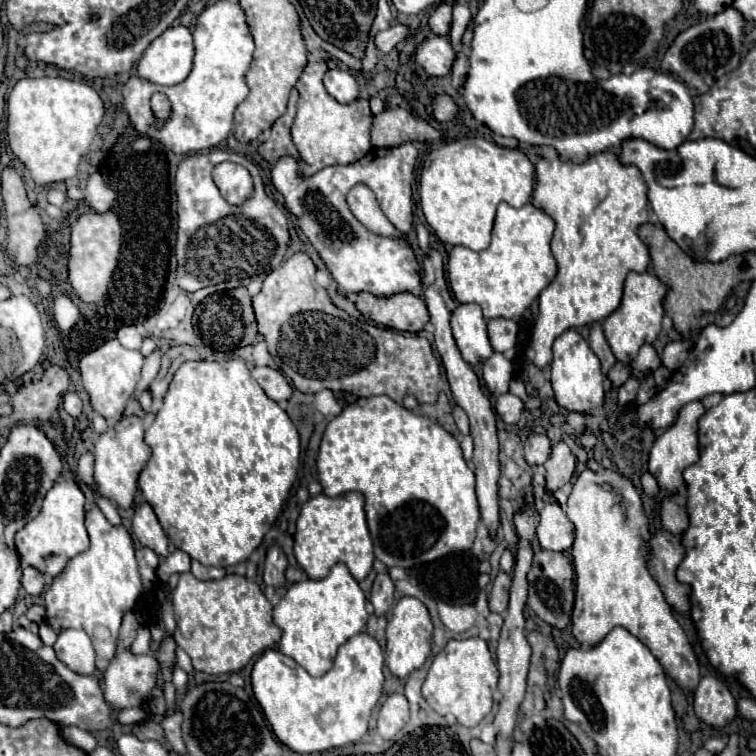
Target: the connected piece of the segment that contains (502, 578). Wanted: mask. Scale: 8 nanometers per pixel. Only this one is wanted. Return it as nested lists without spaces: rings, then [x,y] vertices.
[[[499,571],[493,581],[493,587],[491,587],[491,599],[489,599],[491,611],[497,611],[497,613],[507,611],[509,591],[511,591],[511,575],[505,571]]]

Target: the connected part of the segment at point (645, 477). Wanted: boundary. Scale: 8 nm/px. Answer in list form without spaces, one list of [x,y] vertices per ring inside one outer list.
[[[645,471],[645,473],[641,475],[641,485],[643,485],[643,491],[645,491],[645,493],[649,493],[651,497],[657,497],[657,491],[659,491],[659,487],[657,487],[657,481],[655,481],[655,477],[653,477],[649,471]]]

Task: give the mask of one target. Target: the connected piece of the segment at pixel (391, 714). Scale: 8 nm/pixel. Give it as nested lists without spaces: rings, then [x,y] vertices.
[[[393,693],[387,697],[387,701],[383,703],[383,707],[379,711],[377,733],[383,739],[391,739],[405,727],[407,721],[409,721],[409,703],[407,703],[405,695]]]

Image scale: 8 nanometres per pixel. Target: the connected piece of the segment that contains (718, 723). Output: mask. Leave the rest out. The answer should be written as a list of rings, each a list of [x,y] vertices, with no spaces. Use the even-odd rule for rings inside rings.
[[[713,675],[703,677],[701,683],[697,685],[695,697],[693,697],[693,707],[695,707],[697,717],[711,727],[725,727],[737,715],[733,695]]]

